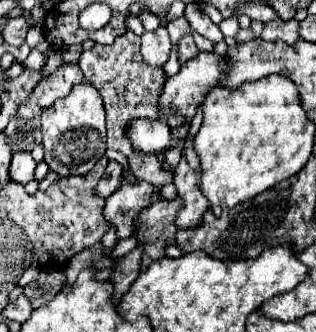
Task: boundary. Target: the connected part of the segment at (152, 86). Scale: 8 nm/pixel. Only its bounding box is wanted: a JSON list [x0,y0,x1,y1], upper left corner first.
[79,31,173,185]

